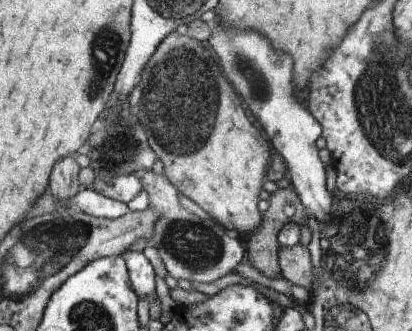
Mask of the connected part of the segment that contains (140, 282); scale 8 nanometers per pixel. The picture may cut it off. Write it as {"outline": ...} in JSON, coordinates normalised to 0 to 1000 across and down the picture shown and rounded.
{"outline":[[[311,755],[303,761],[303,789],[313,831],[320,840],[323,873],[337,903],[359,918],[374,918],[381,900],[381,834],[371,798],[342,758]]]}

